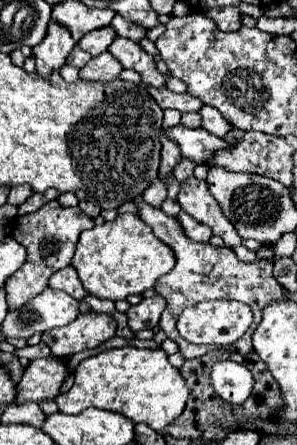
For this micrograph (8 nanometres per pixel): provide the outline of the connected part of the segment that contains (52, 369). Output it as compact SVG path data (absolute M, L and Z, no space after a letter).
M51 355L47 359L31 361L17 385L19 391L17 403L25 401L39 403L43 399L55 399L67 375L69 375L67 363L59 357Z

